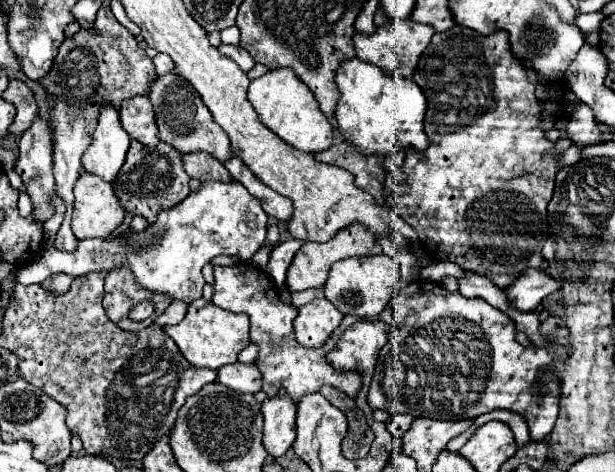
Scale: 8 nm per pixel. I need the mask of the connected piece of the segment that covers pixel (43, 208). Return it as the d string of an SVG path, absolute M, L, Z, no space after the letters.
M36 120L32 124L32 128L28 128L20 142L20 156L18 156L18 162L16 162L16 172L20 174L24 186L26 186L26 194L30 196L32 200L32 218L36 222L46 222L48 218L54 216L54 204L52 204L52 196L56 194L56 180L54 180L54 162L52 162L52 134L48 130L48 124L44 120Z

